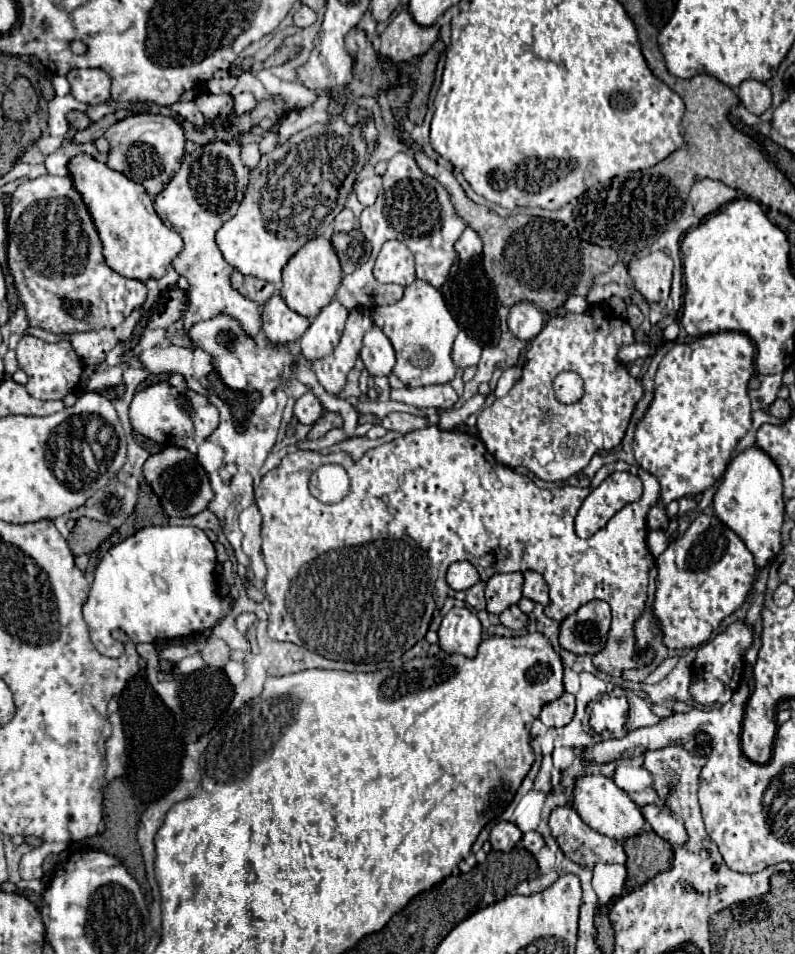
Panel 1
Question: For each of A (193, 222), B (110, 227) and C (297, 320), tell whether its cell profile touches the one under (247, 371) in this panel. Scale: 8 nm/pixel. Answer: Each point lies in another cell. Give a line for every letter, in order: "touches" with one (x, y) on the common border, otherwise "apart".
A: touches (230, 317)
B: apart
C: touches (279, 344)

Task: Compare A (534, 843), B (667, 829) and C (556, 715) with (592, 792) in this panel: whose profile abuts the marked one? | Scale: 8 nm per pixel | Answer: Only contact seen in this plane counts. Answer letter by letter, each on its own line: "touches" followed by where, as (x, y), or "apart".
A: apart
B: touches (644, 817)
C: apart

